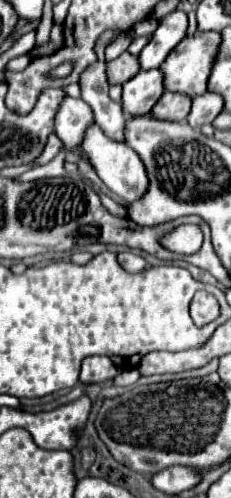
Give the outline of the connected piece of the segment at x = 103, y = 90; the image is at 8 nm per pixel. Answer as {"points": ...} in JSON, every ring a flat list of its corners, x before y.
{"points":[[95,61,91,63,79,77,79,87,81,87,81,99,91,107,95,115,95,123,107,131,113,139,125,141,123,139,123,109,119,103,111,101,109,97,109,81,105,73,105,63]]}

